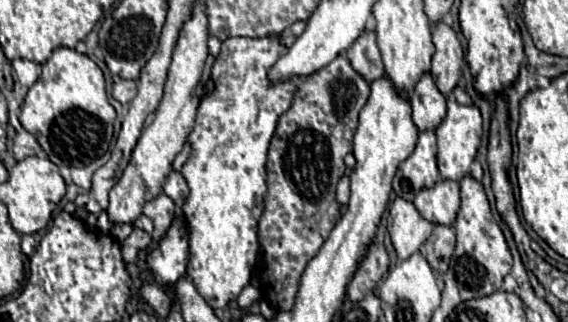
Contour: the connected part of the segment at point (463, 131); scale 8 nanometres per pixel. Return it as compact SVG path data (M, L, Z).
M454 87L452 93L446 97L446 101L448 101L446 119L436 127L438 171L440 171L442 179L460 181L464 175L470 173L470 165L476 157L480 137L482 137L482 117L480 117L480 109L472 103L472 99L464 87Z

